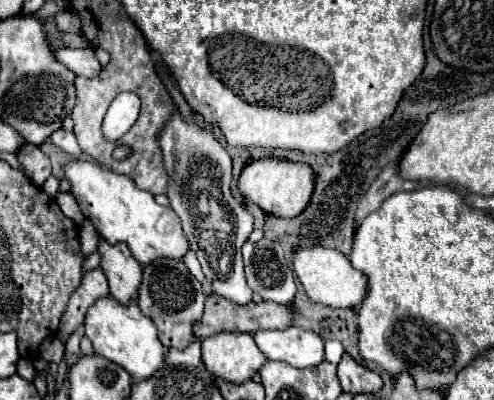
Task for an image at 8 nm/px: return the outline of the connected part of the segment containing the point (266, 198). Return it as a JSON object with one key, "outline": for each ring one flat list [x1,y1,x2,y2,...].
{"outline":[[263,158,245,166,239,176,239,192,245,200,257,204,265,214,291,218,299,216,313,194,313,172,307,164,295,164,277,158]]}

